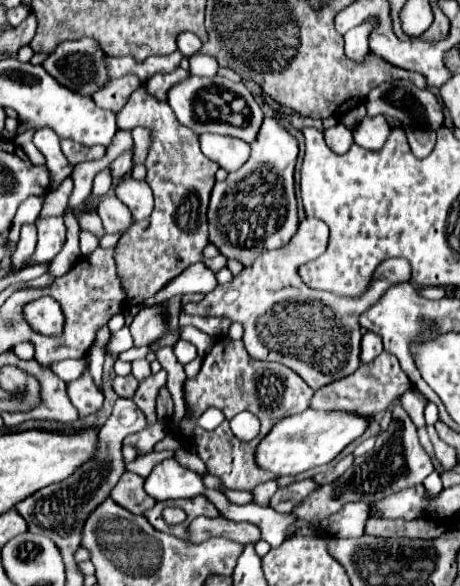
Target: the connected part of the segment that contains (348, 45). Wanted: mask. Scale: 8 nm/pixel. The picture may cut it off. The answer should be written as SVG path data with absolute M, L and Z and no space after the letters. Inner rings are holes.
M367 18L361 26L351 28L343 40L345 40L345 52L349 54L349 58L353 60L363 60L365 54L369 54L369 36L371 32L377 28L377 18Z

